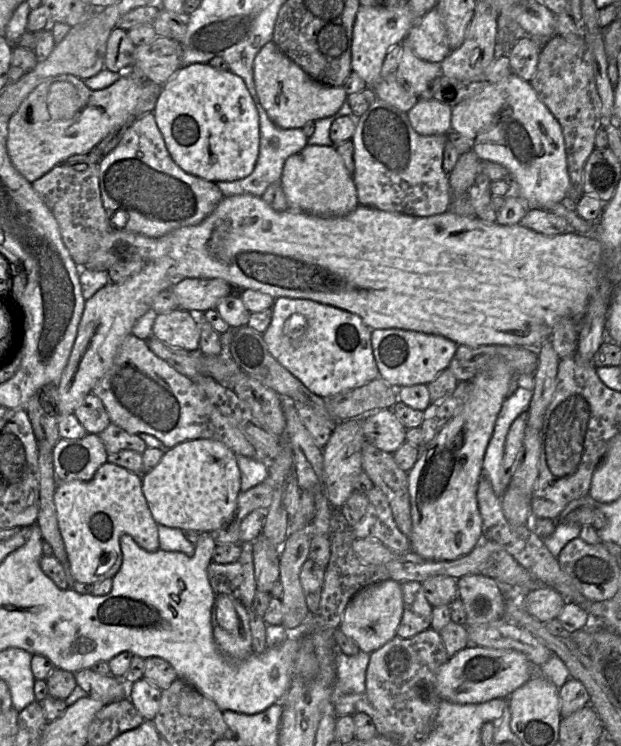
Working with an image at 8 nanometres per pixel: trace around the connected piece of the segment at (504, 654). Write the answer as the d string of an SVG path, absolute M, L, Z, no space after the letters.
M468 645L451 656L436 675L442 700L456 704L479 704L495 698L508 698L533 675L534 667L526 656L513 649Z

